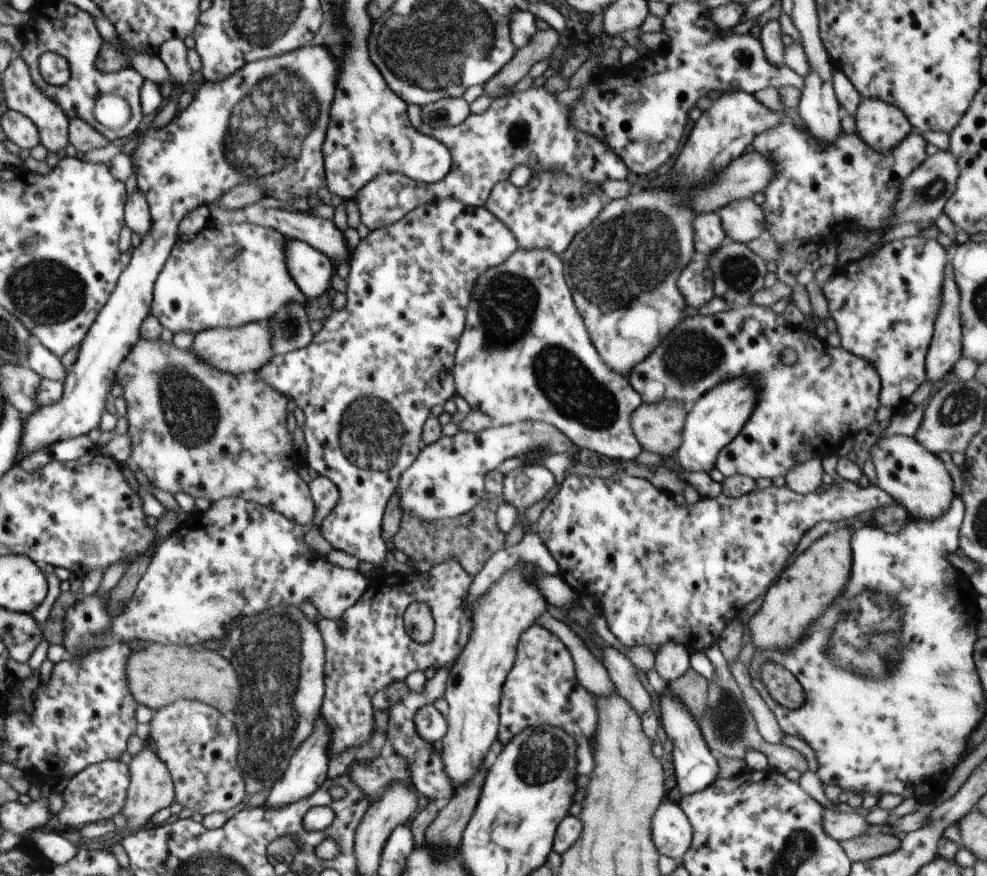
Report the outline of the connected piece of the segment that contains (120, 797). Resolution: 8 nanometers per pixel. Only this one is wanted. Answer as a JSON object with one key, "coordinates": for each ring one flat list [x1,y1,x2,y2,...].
{"coordinates":[[107,760,101,763,94,763,73,776,62,797,64,808,57,814,59,821,64,826,80,829,86,824,96,825,100,820,107,821,118,812,121,812,127,795,127,788,130,784,129,766,122,760]]}

